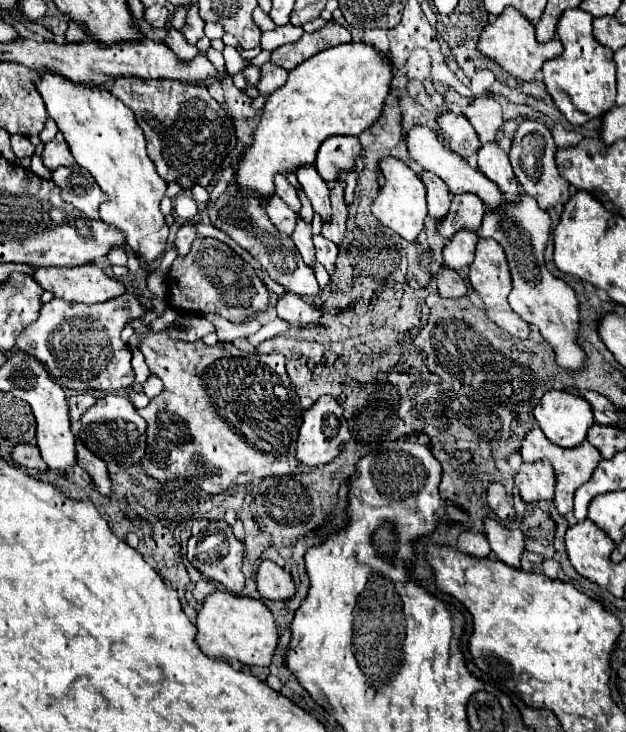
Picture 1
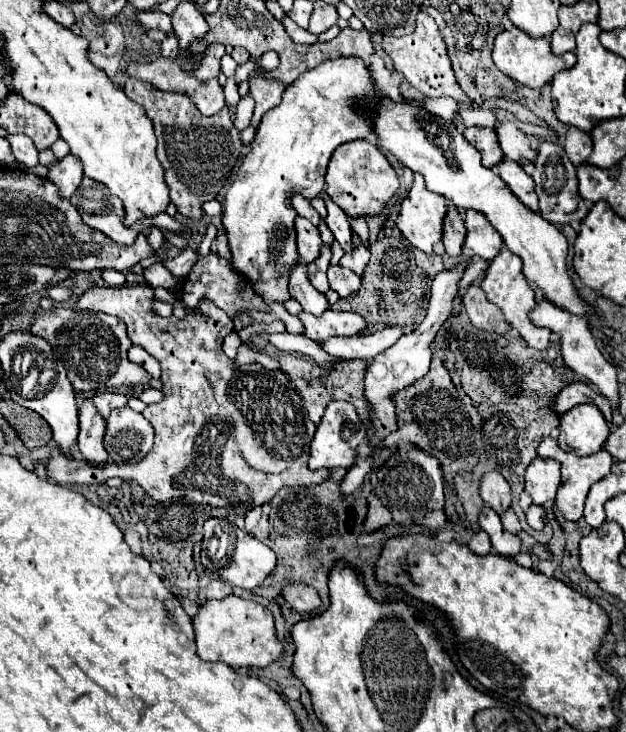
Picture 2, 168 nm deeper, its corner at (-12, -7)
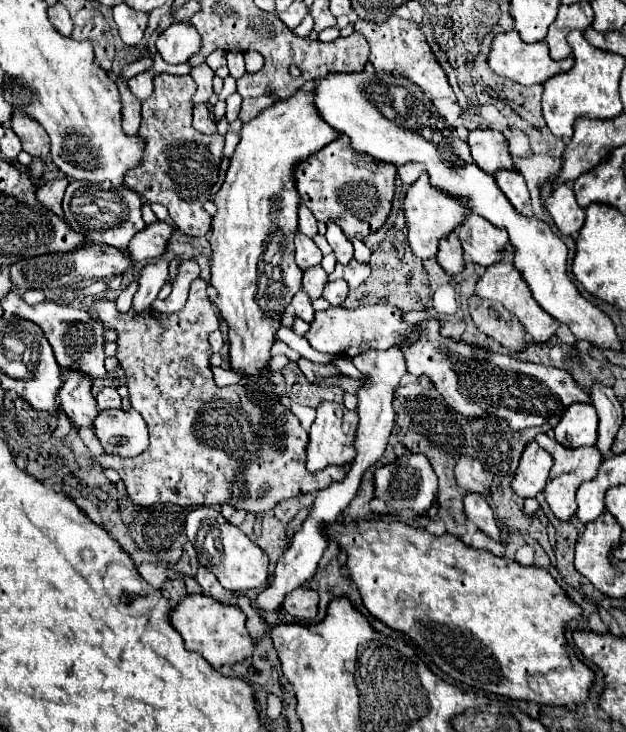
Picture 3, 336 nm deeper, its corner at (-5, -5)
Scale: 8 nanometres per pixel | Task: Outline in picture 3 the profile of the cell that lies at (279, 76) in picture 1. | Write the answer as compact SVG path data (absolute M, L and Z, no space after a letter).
M267 95L253 97L253 99L243 99L243 103L241 103L241 113L239 113L241 123L251 121L253 117L257 117L263 109L267 109L267 107L271 107L271 105L273 105L273 99L269 99Z

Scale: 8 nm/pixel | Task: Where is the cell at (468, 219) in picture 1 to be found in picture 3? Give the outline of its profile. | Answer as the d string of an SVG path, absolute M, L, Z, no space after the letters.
M469 213L459 227L459 241L469 261L489 267L501 261L501 255L509 243L507 231L495 227L477 213Z

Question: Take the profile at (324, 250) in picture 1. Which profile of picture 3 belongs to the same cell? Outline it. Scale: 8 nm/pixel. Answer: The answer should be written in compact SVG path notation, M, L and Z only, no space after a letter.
M339 279L339 281L327 283L327 287L325 287L325 291L323 291L323 299L329 301L333 307L341 307L341 303L343 303L345 297L347 297L347 293L349 293L347 283L345 283L343 279Z

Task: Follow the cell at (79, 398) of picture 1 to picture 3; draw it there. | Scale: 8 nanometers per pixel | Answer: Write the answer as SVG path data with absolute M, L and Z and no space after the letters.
M105 387L97 395L97 407L103 409L121 409L121 397L115 387Z

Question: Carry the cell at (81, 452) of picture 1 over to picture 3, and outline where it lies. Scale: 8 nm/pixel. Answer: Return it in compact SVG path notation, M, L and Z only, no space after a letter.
M65 369L63 371L63 383L59 389L59 403L75 423L75 427L91 427L93 419L97 417L97 405L91 395L91 383L93 379L81 371Z

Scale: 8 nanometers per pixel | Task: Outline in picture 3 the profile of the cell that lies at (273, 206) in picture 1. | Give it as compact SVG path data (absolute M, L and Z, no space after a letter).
M297 233L295 237L295 263L299 265L299 269L309 269L309 267L315 267L319 265L323 259L321 251L317 249L317 245L305 237L303 233Z

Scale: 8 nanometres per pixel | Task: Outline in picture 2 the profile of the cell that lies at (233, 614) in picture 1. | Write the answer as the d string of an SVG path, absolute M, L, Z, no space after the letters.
M228 595L220 601L206 601L194 617L198 655L204 661L222 661L232 669L238 667L268 667L284 653L274 627L272 613L254 601Z

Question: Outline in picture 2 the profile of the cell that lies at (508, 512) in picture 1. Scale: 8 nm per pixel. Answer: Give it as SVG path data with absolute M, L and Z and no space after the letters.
M490 471L482 477L482 483L480 483L480 495L484 499L484 503L488 507L492 507L498 515L504 515L508 509L510 509L510 503L512 503L512 491L510 491L510 485L508 481L496 473L496 471Z

